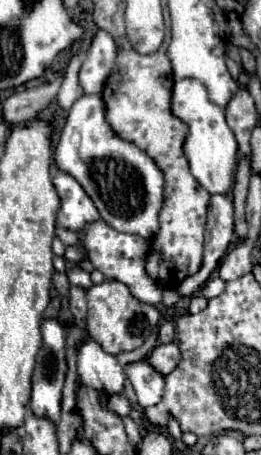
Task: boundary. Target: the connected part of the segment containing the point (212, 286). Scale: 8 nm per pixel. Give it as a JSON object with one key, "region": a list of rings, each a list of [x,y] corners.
{"region":[[[212,278],[212,280],[206,282],[206,286],[202,290],[202,296],[208,298],[208,300],[216,298],[216,296],[220,296],[224,292],[224,286],[226,286],[226,282],[222,278]]]}

